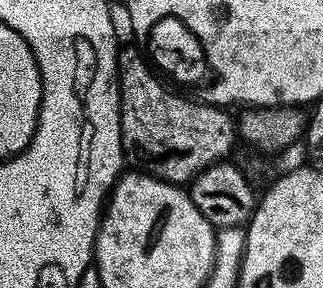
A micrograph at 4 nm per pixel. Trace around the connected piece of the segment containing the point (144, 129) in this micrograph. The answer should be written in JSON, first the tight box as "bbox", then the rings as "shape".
{"bbox":[119,46,237,184],"shape":[[[123,46],[119,51],[119,119],[121,120],[121,140],[128,163],[140,171],[160,178],[162,182],[176,184],[190,183],[202,170],[215,162],[222,162],[237,143],[237,122],[227,115],[226,109],[210,105],[202,100],[190,102],[159,83],[160,75],[149,65],[148,59],[131,46]]]}

